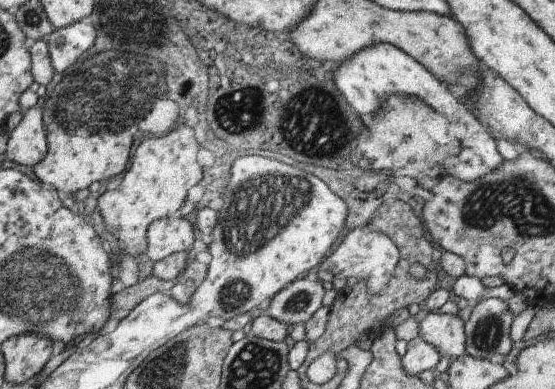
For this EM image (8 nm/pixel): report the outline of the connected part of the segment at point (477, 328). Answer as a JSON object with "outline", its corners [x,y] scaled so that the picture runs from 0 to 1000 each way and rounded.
{"outline":[[[881,766],[843,794],[836,835],[841,910],[879,925],[892,913],[912,915],[921,902],[924,882],[917,853],[928,817],[915,776],[903,766]]]}

